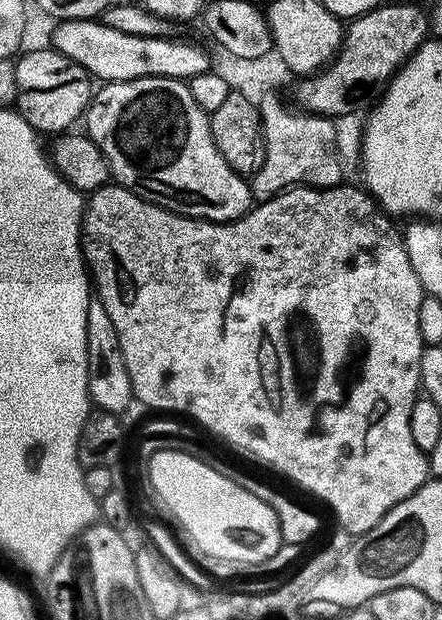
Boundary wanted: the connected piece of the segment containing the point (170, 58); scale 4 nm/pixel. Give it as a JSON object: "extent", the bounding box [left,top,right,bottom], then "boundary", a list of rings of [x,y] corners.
{"extent":[51,19,212,83],"boundary":[[[64,19],[56,22],[51,47],[72,59],[99,81],[116,83],[141,77],[169,77],[188,81],[198,74],[212,70],[211,59],[195,43],[183,39],[164,37],[133,37],[109,29],[102,21],[94,19]]]}

